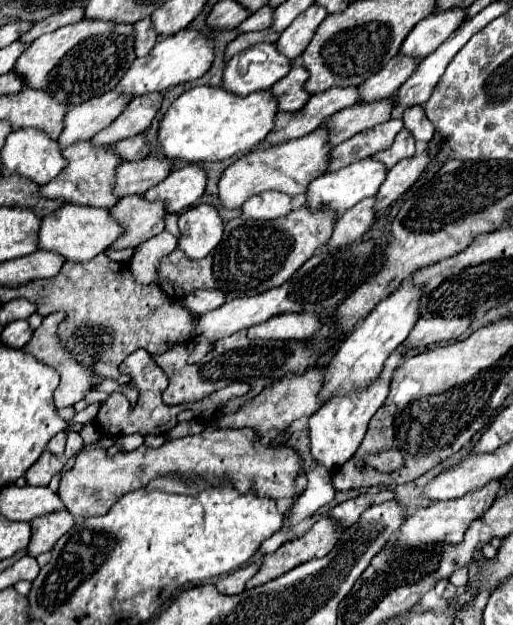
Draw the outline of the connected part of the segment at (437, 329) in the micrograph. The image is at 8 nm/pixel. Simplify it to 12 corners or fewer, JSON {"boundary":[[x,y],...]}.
{"boundary":[[469,315],[419,319],[405,339],[409,349],[455,341],[469,327]]}

